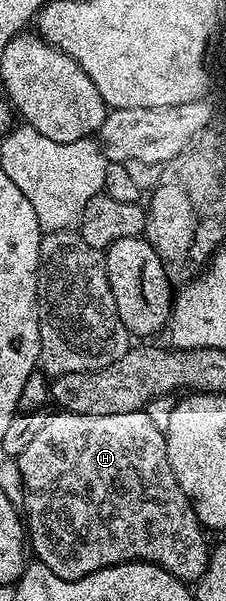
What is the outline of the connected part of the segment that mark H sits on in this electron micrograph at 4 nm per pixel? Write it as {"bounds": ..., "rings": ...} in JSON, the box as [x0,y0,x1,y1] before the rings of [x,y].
{"bounds":[16,409,210,583],"rings":[[[144,409],[131,411],[130,413],[106,413],[105,415],[93,415],[91,418],[77,418],[75,416],[60,416],[49,414],[41,430],[35,434],[34,441],[22,449],[19,458],[16,459],[18,469],[22,473],[24,482],[24,504],[26,512],[26,539],[30,544],[35,558],[55,576],[72,582],[88,576],[92,572],[100,571],[102,568],[112,567],[115,564],[128,562],[157,563],[166,569],[172,576],[187,583],[199,582],[208,568],[210,557],[210,543],[204,540],[205,528],[200,526],[198,517],[194,513],[192,503],[182,493],[178,481],[174,477],[174,469],[170,469],[170,461],[166,453],[166,441],[162,428],[151,420]]]}

